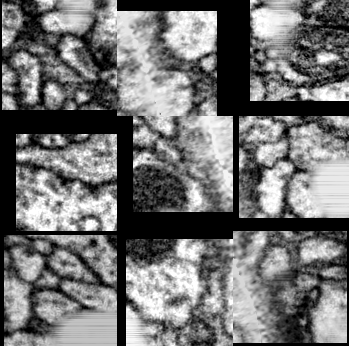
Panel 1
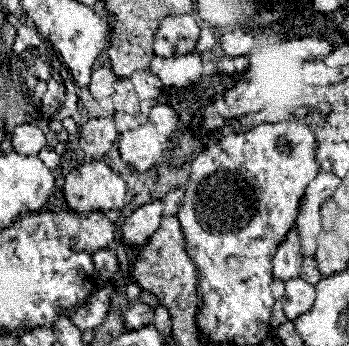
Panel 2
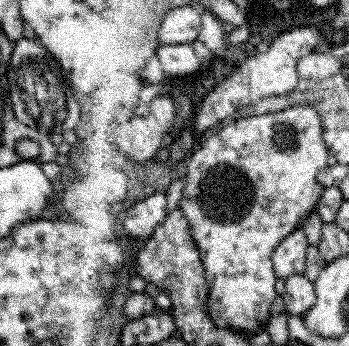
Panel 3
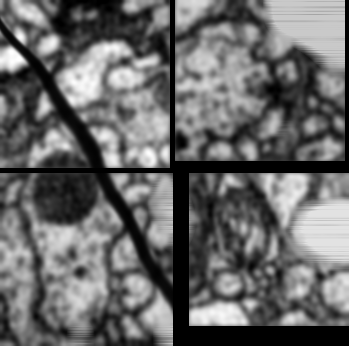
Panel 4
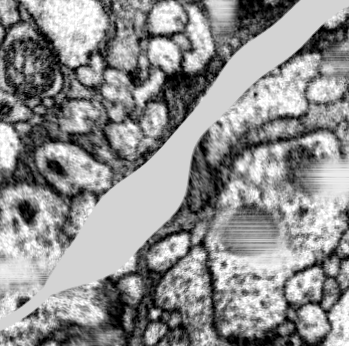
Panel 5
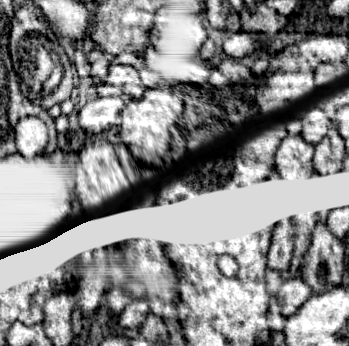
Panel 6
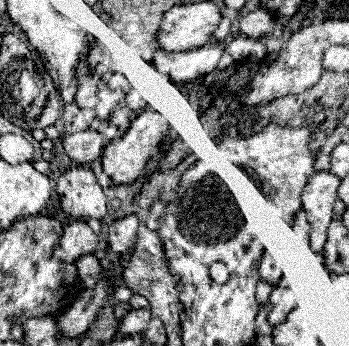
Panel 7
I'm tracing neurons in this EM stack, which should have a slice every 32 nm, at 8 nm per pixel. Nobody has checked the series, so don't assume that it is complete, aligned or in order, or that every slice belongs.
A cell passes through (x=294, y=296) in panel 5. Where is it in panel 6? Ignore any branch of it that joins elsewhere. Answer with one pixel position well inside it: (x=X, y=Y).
(x=280, y=253)

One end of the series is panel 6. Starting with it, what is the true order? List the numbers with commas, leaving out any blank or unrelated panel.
6, 7, 1, 2, 4, 3, 5

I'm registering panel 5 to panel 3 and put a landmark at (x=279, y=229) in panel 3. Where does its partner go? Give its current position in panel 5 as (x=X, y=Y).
(x=298, y=261)

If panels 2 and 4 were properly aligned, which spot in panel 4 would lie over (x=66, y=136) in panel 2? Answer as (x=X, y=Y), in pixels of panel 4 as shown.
(x=267, y=281)

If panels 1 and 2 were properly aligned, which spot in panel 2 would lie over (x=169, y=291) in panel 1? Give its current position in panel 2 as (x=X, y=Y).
(x=278, y=157)

